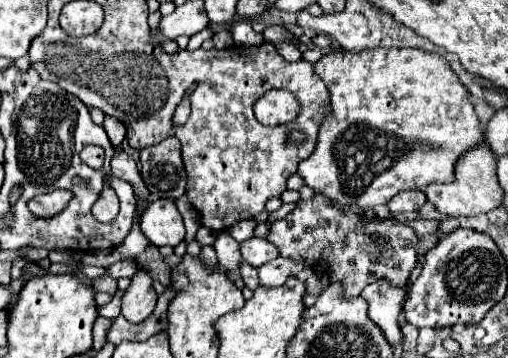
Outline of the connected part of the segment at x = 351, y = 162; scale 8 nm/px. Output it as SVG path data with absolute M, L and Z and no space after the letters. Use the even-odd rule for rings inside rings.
M341 47L333 49L331 53L323 55L317 63L315 63L315 73L323 79L323 83L329 89L329 99L331 99L331 111L323 117L321 127L319 127L319 137L317 137L317 145L315 151L299 163L299 175L303 177L303 181L315 191L325 195L327 199L331 199L333 203L337 203L339 207L349 207L355 205L361 213L375 209L377 205L387 203L393 195L407 191L407 189L423 189L429 183L447 183L451 181L451 177L455 177L455 161L459 159L461 153L465 153L467 149L479 145L479 141L483 141L483 127L479 117L475 115L473 105L467 101L467 91L461 85L461 81L457 79L457 75L453 73L449 61L437 53L427 53L421 49L411 49L411 47L401 47L401 49L385 49L385 47L377 47L377 49L363 49L359 53L349 53Z

